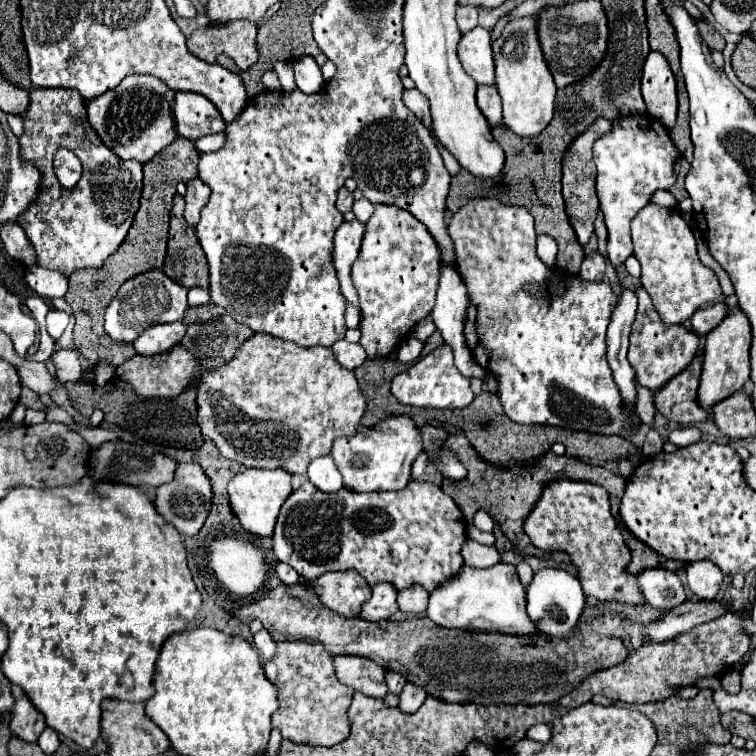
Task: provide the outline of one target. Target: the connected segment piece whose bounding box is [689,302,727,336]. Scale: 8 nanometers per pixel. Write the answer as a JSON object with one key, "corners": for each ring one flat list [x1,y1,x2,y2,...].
{"corners":[[721,302,715,304,715,306,711,306,711,308,697,310,691,316,691,320,689,320,691,330,697,332,697,334,701,334,701,336,705,336,705,334,709,334,725,318,725,314,727,314,727,310,725,310,725,304,721,304]]}

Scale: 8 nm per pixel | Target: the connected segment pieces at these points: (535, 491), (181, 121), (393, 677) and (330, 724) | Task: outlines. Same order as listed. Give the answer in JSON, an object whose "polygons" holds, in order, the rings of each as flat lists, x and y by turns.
{"polygons":[[[461,434,449,436,447,442,445,442,445,448,451,448,451,452,455,452,463,460,463,464,467,468,467,476,463,480,443,480,443,484,441,484,443,492,447,492,455,500,455,504,461,508,467,522,471,522,471,516,477,510,485,510,493,518,493,522,497,526,497,532,493,532,495,538,497,538,495,546,497,546,499,552,511,550,511,552,521,554,521,556,543,558,543,552,537,550,531,544,531,540,527,540,527,534,523,532,523,520,531,512,533,504,539,500,543,486,551,480,557,480,557,478,587,480,587,482,601,484,611,494,611,510,613,510,613,514,619,522,617,510,619,510,619,504,621,504,621,496,625,492,625,480,619,474,613,474,613,472,605,470,603,466,591,466,591,464,585,464,581,460,573,460,573,458,567,458,567,456,555,456,553,452,547,452,543,458,539,458,529,468,517,466,517,468,511,468,511,470,501,470,501,468,495,468,493,464,483,462,477,456,477,452,471,448,469,440]],[[175,92,173,118,179,136,189,140,225,130,225,120,219,116,219,110,195,92]],[[387,672,387,686,389,686,389,692,393,692,393,694,399,694,401,690,403,690,403,686,407,684,407,680,405,680,405,676,399,676,397,672]],[[279,642,275,660,265,662,263,668,267,678,279,688,279,710,273,714,273,728,279,728,283,738,313,746,333,746,349,736,347,708,353,690,337,680,333,658,322,644]]]}

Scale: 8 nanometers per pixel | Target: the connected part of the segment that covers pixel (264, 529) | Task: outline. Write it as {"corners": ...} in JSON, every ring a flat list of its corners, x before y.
{"corners":[[243,468,235,474,235,478,229,482,229,498,231,508,241,520,241,526,257,536,271,536,273,526,279,516,281,504,287,500,287,496,293,492,291,488,291,474,283,472,283,468,275,470,257,470,257,468]]}

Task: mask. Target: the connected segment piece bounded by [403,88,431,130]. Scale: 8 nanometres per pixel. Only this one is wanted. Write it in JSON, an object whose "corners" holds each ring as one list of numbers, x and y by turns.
{"corners":[[403,90,405,106,431,130,431,114,429,114,429,100,419,90]]}

